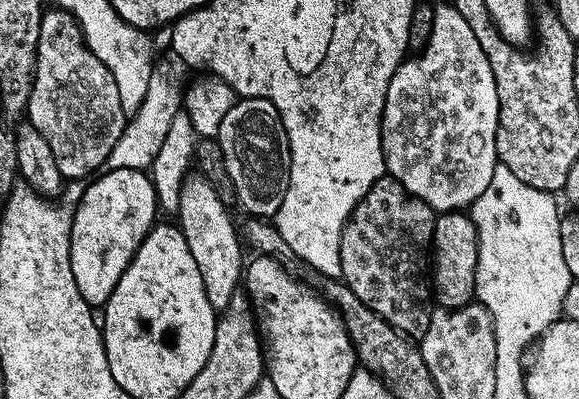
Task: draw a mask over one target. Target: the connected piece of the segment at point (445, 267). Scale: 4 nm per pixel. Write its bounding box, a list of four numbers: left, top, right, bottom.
[432,212,478,309]

